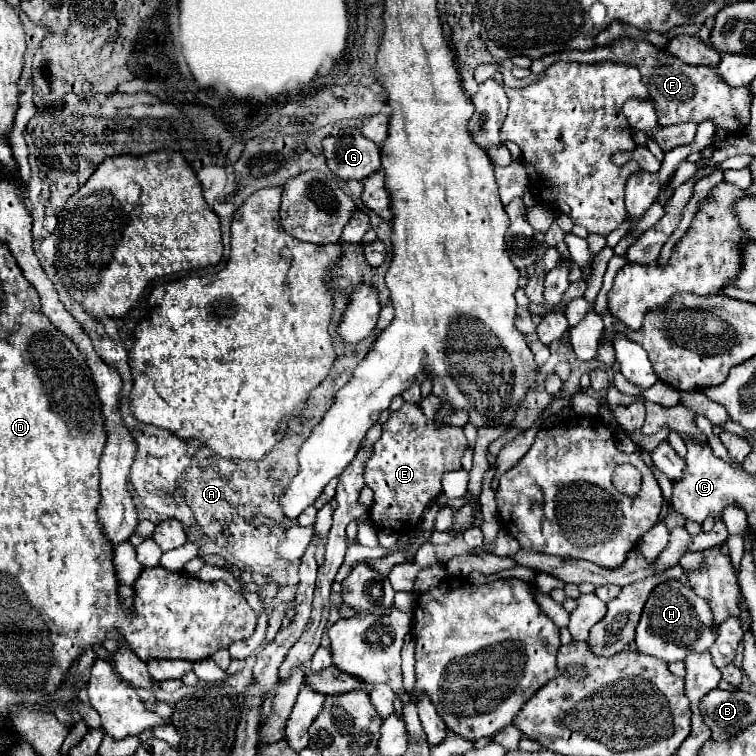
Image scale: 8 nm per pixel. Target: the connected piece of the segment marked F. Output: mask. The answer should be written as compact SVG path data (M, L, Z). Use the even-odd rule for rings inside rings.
M630 39L628 47L630 47L630 65L640 69L642 83L648 87L648 95L654 103L660 125L676 125L686 121L702 123L706 119L714 119L716 127L724 127L738 135L744 131L744 127L750 121L750 101L752 101L748 95L748 87L730 89L718 77L716 69L686 65L648 41Z

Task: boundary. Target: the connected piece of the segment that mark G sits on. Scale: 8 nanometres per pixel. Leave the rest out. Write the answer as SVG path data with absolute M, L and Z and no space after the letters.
M360 131L328 135L322 139L328 169L340 179L366 179L380 169L380 147Z

